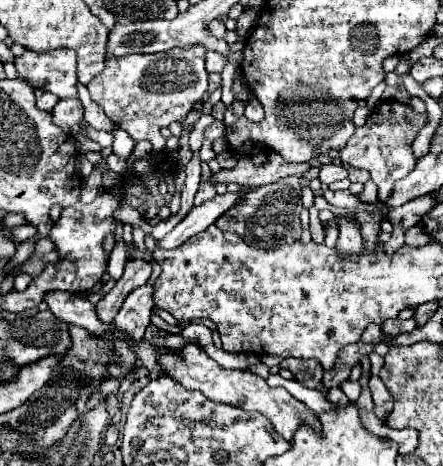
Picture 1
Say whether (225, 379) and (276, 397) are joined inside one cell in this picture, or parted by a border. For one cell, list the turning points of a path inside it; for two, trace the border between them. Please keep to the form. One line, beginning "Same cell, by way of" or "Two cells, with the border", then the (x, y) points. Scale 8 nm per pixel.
Same cell, by way of (237, 395), (247, 392)

